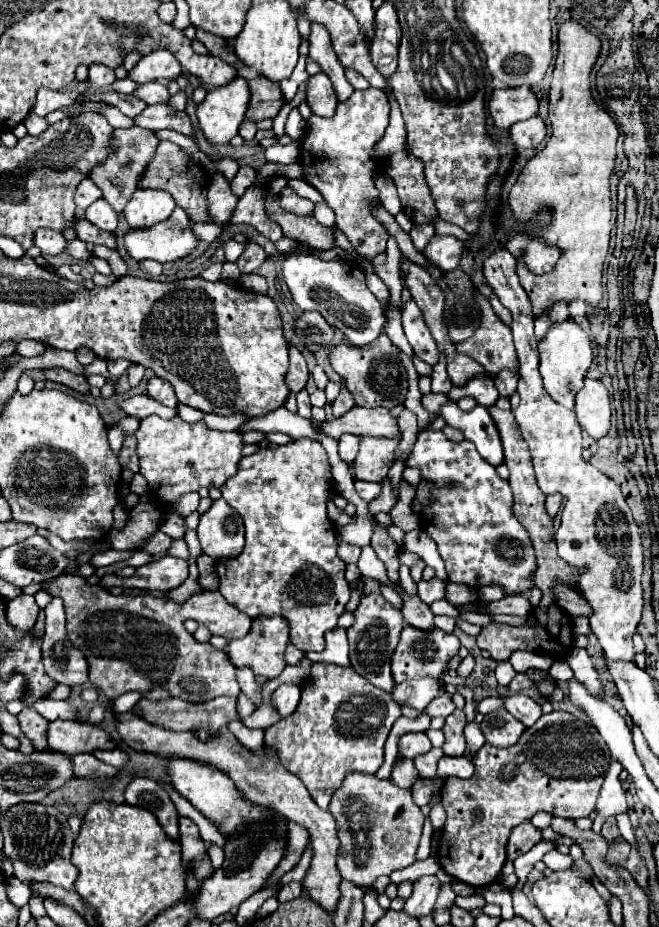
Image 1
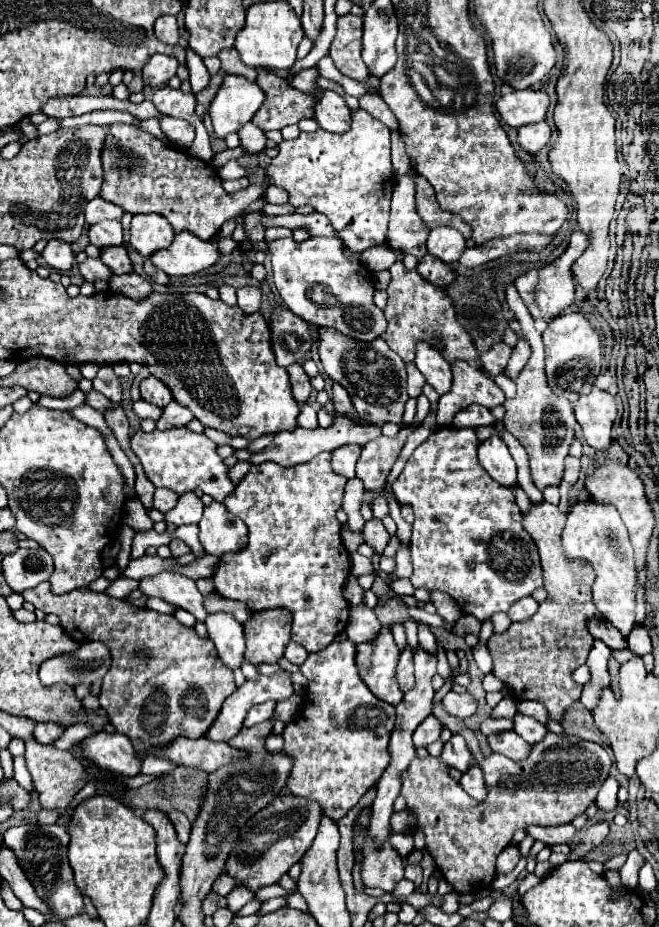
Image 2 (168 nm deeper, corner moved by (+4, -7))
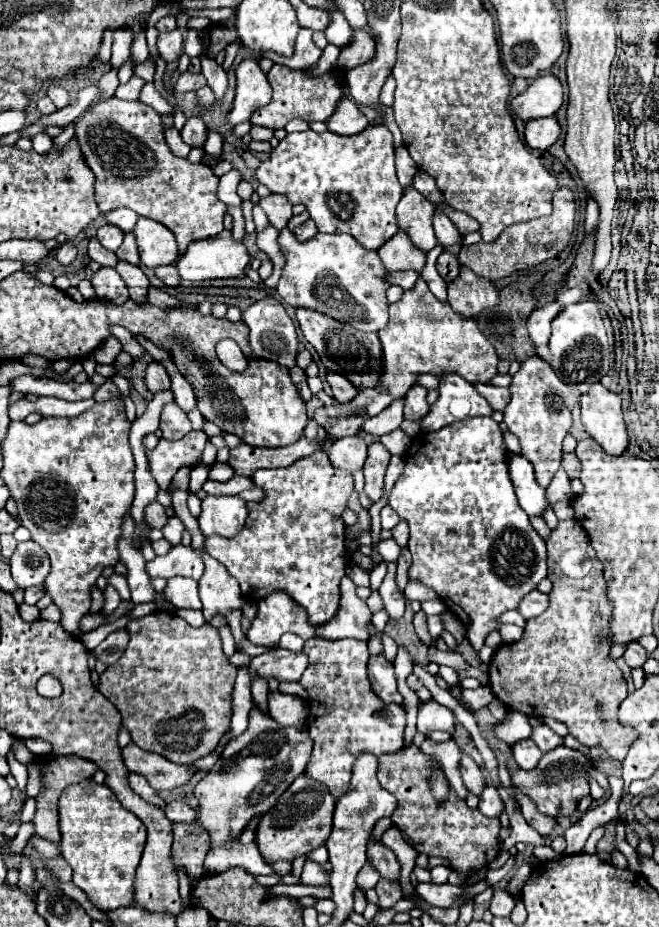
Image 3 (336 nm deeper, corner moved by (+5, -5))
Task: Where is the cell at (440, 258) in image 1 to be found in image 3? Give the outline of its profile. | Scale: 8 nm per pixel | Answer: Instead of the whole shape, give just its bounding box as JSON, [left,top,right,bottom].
[433,209,461,249]

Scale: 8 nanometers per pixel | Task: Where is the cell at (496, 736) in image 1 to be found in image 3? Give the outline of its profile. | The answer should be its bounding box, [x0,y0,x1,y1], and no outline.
[511,739,543,769]

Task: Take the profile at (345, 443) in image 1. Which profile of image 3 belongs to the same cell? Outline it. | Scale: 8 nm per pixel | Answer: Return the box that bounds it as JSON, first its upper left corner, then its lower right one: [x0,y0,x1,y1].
[327,435,367,473]

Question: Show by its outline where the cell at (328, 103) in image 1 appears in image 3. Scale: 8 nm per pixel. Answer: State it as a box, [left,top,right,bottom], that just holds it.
[327,99,369,135]

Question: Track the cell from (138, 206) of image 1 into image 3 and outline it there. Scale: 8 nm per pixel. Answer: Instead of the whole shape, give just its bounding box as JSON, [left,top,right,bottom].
[135,217,179,269]

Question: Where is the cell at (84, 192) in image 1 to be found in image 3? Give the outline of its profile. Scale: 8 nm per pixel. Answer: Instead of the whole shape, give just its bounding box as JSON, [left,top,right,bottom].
[105,209,139,233]

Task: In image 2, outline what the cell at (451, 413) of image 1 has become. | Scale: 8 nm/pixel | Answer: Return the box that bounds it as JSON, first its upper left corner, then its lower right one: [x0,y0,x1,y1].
[478,435,518,487]

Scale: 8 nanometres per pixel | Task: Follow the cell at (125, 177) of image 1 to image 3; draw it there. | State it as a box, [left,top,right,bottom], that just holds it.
[117,233,141,267]

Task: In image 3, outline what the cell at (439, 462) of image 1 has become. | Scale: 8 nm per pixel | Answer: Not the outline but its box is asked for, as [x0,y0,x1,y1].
[389,417,547,653]

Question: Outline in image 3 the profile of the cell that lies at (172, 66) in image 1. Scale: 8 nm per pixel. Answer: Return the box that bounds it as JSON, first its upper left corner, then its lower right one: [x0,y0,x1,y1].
[157,31,183,63]

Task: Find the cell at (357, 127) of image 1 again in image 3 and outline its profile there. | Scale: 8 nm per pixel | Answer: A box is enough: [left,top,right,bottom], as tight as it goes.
[257,125,403,251]

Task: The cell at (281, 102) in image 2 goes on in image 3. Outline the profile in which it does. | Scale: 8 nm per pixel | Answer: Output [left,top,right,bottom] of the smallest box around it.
[251,65,343,129]

